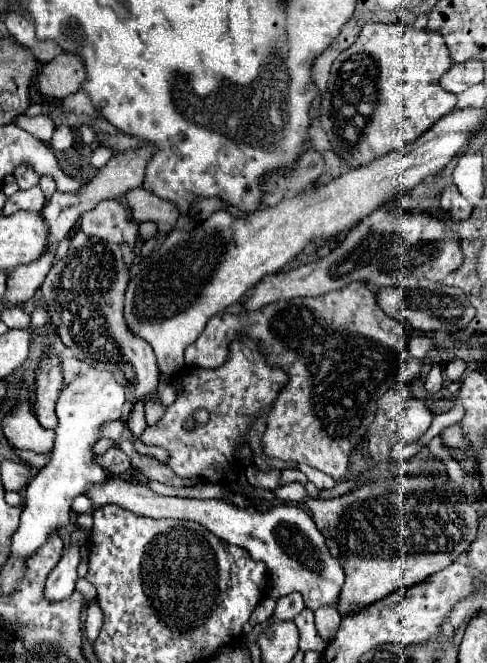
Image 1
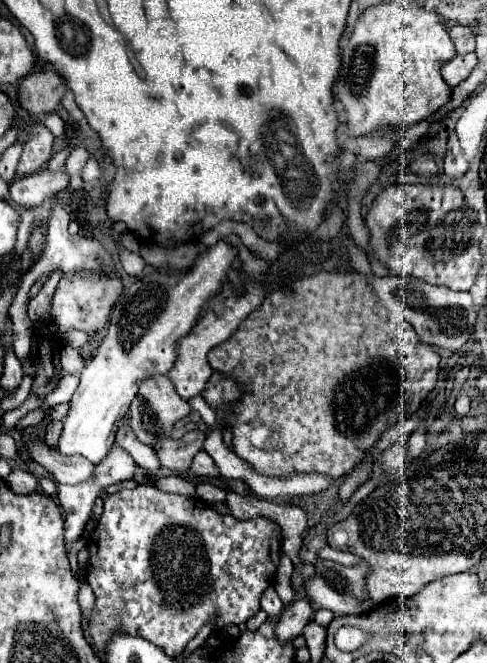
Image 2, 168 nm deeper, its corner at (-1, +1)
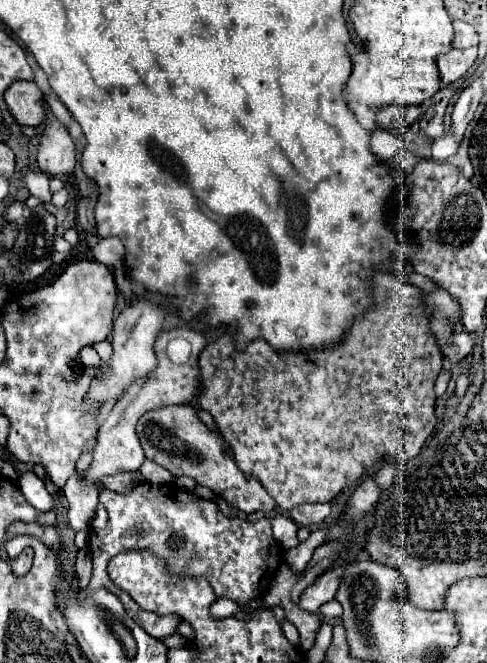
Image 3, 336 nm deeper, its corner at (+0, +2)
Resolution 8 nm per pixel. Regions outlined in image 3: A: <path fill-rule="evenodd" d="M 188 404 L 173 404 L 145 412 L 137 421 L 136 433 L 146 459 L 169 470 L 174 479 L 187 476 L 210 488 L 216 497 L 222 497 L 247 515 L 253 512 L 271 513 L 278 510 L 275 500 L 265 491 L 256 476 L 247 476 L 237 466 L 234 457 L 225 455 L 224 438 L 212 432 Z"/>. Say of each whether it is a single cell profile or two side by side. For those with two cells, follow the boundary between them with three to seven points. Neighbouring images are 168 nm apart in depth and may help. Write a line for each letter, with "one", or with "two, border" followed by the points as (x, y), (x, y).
A: one

